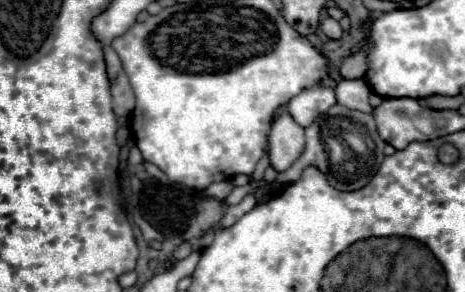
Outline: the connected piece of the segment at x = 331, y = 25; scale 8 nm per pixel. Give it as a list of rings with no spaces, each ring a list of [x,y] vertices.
[[[325,18],[325,20],[323,20],[323,24],[321,24],[321,30],[323,30],[323,32],[325,32],[325,36],[327,36],[327,38],[331,38],[331,40],[339,40],[339,38],[343,36],[343,30],[341,30],[339,22],[337,22],[337,20],[333,20],[333,18]]]

